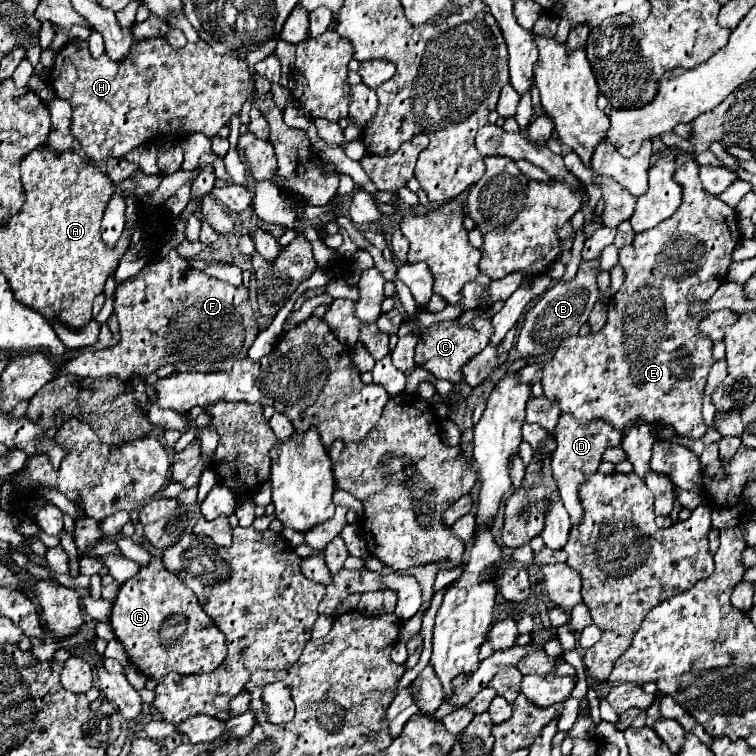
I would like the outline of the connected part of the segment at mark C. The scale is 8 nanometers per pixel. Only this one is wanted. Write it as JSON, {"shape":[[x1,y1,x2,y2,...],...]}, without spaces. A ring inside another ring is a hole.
{"shape":[[474,319,466,327,458,327,454,321,444,321,430,329,416,329,418,333,424,333,424,341,416,347,416,363,424,365,438,379,446,379,450,383,460,383,462,381,460,367,488,345,488,339,492,333,490,329,492,329,490,319]]}

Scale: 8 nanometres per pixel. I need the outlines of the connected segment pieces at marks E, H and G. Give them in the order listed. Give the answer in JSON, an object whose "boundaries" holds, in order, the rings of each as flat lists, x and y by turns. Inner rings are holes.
{"boundaries":[[[688,159,684,165,680,165,680,167,674,171,674,179,676,179,676,183,680,183,680,187,682,187,682,205,680,205,680,209,676,209,676,213,674,213,672,217,668,217,666,221,658,223,658,225,652,227,650,231,636,235,630,245,626,245,626,247,620,249,620,261,618,261,618,265,624,269,626,277,624,277,622,287,618,289,618,293,616,293,616,295,610,299,610,303,608,303,608,321,606,321,606,325,604,325,598,333,588,333,588,335,584,335,584,337,566,339,566,341,558,347,558,351,554,353,554,357,552,357,552,359,544,365,544,369,542,369,542,387,544,387,546,399,554,401,554,403,560,407,562,413,570,413,570,415,576,419,576,423,580,423,580,425,584,425,584,423,588,423,588,421,592,421,592,419,602,419,604,423,608,423,608,425,624,431,628,423,646,421,648,425,662,423,662,425,666,425,666,427,672,427,672,429,678,431,680,435,686,435,686,437,692,437,692,439,702,437,702,435,706,433,706,429,708,429,708,427,704,425,704,421,702,421,702,411,700,411,700,407,702,407,702,393,704,393,706,377,708,377,708,371,710,371,710,367,712,367,712,363,714,363,714,361,712,361,712,341,706,339,706,337,702,337,702,335,696,331,698,321,694,321,694,319,688,317,688,301,692,301,692,299,702,299,702,301,706,301,708,297,714,295,714,291,720,287,720,283,724,283,722,279,726,277,726,271,728,271,728,267,730,267,730,263,732,263,732,249,736,247,736,243,738,243,738,239,740,239,738,215,736,215,736,209,728,207,720,197,708,195,708,193,704,191,704,187,700,187,698,165,696,165,694,159]],[[148,39,144,43,134,41,128,59,122,63,112,61,106,53,100,55,100,59,92,59,86,41,84,47,80,43,68,43,56,55,54,67,50,71,50,85,58,97,72,105,72,135,80,141,84,153,96,161,110,155,124,157,134,147,158,135,166,135,168,141,174,141,184,123,186,133,202,133,212,137,230,121,234,113,240,111,242,103,254,91,248,65,242,59,214,53,206,41,186,43,182,49,170,49,166,39]],[[152,557,150,565,142,567,132,579,128,579,126,583,122,583,120,593,118,593,118,597,116,597,116,601,114,601,114,607,112,607,112,613,110,613,110,625,112,625,112,629,114,629,116,639,124,645,128,659,138,667,138,671,142,671,144,675,154,677,154,679,160,679,162,675,166,675,166,673,170,673,170,671,176,671,176,673,182,673,182,675,184,675,184,673,208,673,208,671,214,671,214,669,222,663,222,659,226,657,226,637,224,637,222,631,214,625,214,621,202,611,202,607,200,607,196,595,194,595,194,593,192,593,176,575,174,575,174,573,170,573,170,571,164,569,160,557]]]}

